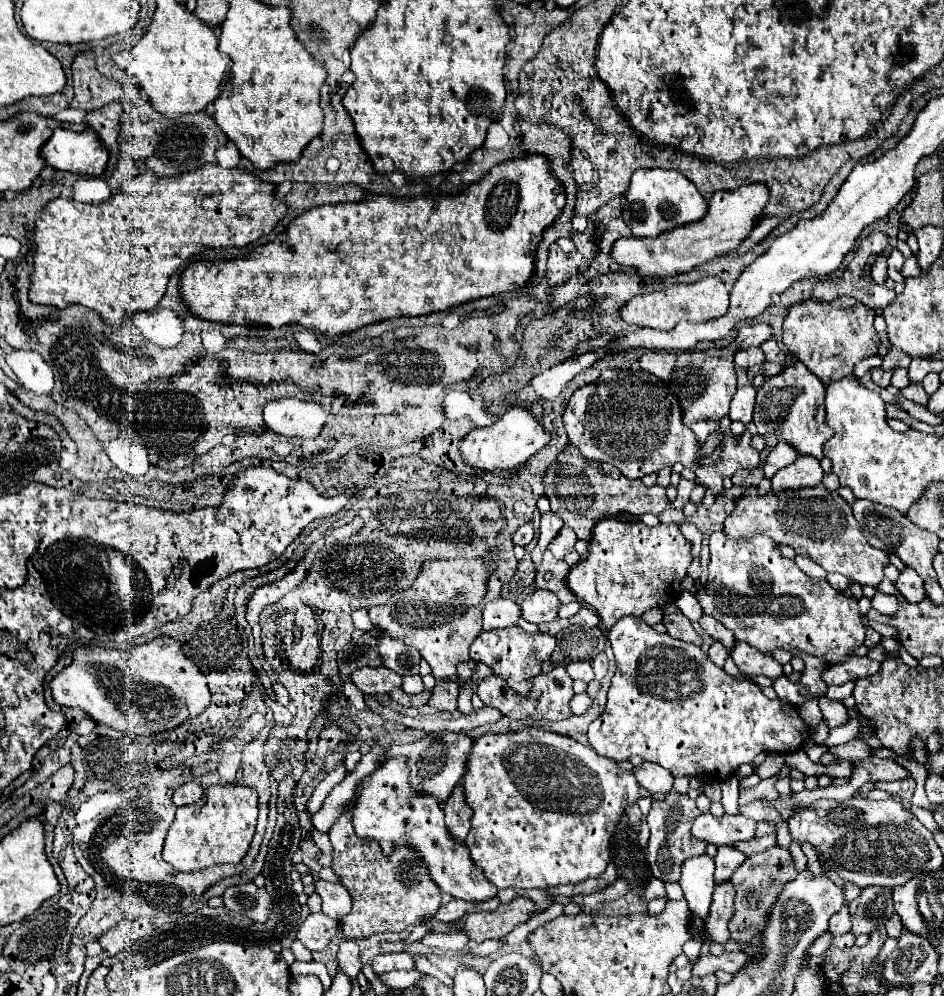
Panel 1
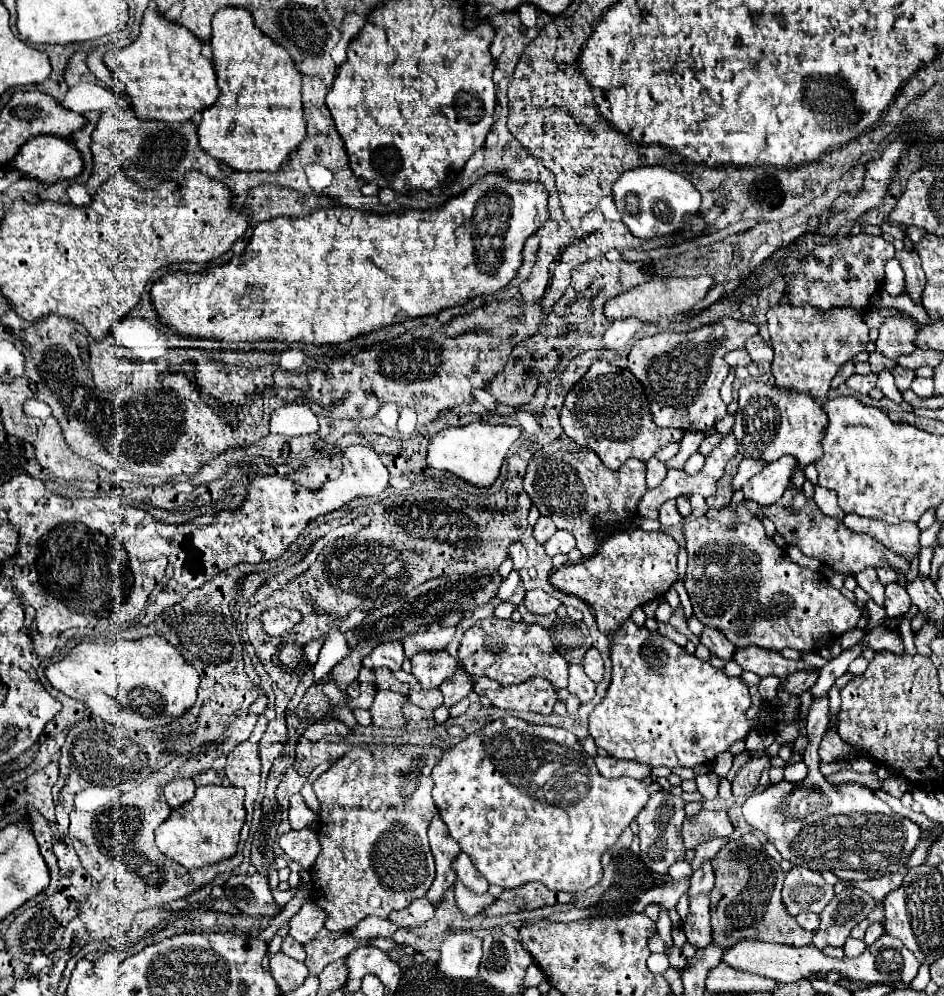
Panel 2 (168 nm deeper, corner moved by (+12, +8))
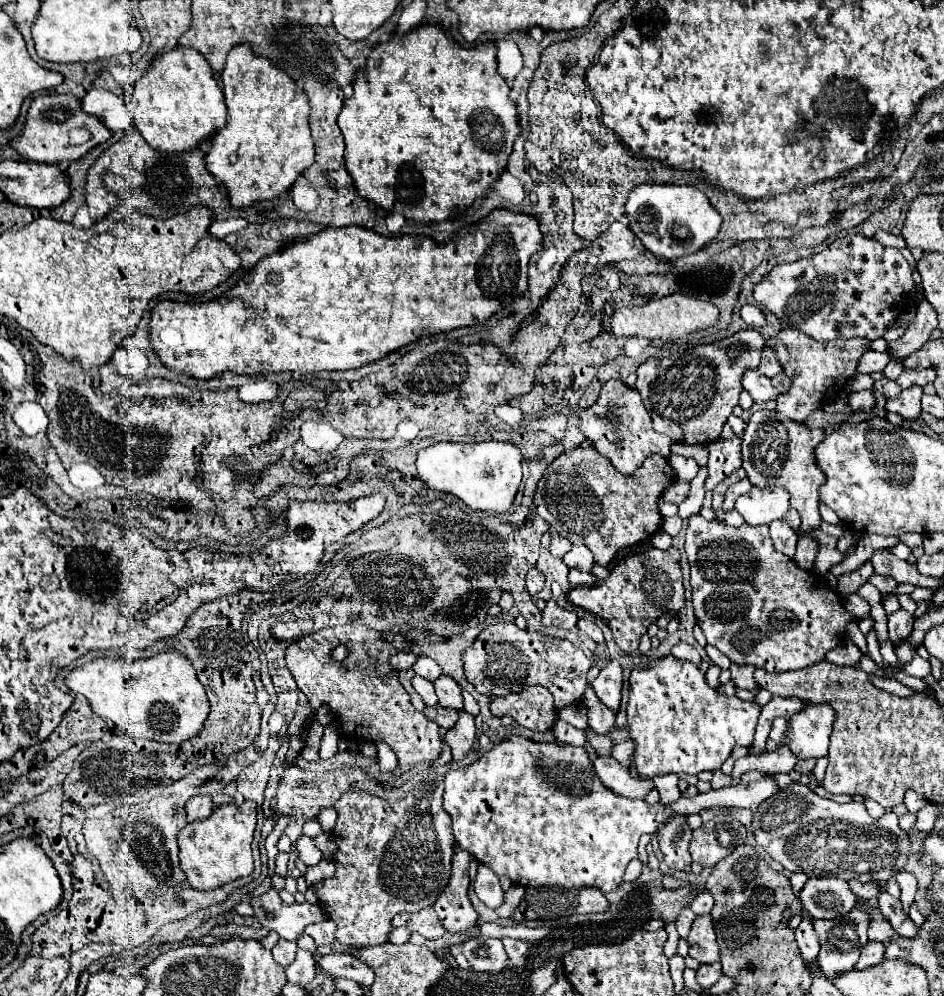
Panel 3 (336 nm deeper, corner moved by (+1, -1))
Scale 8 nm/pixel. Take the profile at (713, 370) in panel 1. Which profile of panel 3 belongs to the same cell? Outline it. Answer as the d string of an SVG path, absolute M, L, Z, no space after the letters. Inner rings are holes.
M744 329L722 341L696 345L684 353L644 361L638 367L636 389L652 417L656 433L686 445L706 445L716 441L728 415L738 405L742 373L758 367L764 343L764 337L756 329Z

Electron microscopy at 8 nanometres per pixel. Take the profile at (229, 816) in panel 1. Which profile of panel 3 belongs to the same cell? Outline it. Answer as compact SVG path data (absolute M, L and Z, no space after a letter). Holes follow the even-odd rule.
M244 801L242 805L220 805L208 819L192 821L178 833L180 867L194 889L214 889L238 877L248 877L254 869L252 863L252 835L256 829L256 803Z

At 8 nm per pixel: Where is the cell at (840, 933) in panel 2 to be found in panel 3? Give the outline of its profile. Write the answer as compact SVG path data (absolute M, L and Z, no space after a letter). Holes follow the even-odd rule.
M854 907L848 915L834 921L814 921L820 935L818 963L828 977L854 969L860 949L868 943L866 931L870 921L870 913L862 907Z

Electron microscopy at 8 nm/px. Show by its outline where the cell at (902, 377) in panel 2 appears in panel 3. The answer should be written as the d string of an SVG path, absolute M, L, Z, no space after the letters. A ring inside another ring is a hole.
M918 385L910 387L910 389L902 389L902 393L898 397L886 401L886 409L902 415L904 419L916 419L922 411L920 397L922 397L922 387L918 387Z

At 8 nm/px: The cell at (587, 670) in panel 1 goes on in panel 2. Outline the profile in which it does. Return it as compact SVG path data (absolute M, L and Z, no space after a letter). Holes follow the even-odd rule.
M579 664L569 666L569 684L567 690L579 698L581 704L587 704L595 698L595 684L583 674L583 668Z

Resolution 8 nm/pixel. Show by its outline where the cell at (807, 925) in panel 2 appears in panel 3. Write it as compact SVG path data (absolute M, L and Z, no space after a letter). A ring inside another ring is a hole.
M808 913L802 915L802 923L796 927L794 935L796 935L798 947L802 951L804 963L814 961L816 955L818 955L818 933L814 931L814 925L812 925L812 919L810 919Z

